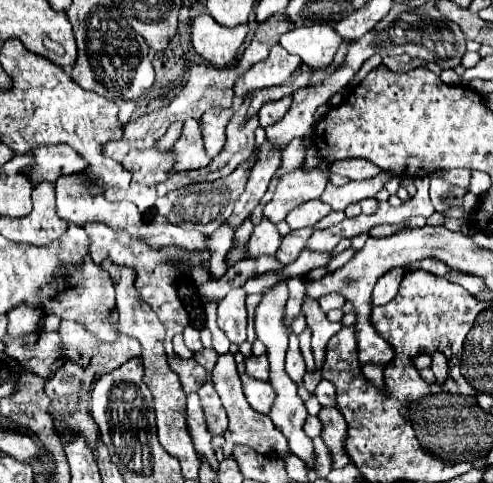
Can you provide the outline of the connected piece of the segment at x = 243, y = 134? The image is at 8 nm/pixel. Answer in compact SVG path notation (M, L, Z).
M247 103L241 105L235 111L233 119L229 121L229 125L227 125L227 143L225 143L223 151L207 167L211 173L217 173L219 177L225 177L231 171L235 171L235 167L239 163L249 159L249 155L255 147L253 131L259 127L259 119L251 117L247 121L245 115L247 115Z

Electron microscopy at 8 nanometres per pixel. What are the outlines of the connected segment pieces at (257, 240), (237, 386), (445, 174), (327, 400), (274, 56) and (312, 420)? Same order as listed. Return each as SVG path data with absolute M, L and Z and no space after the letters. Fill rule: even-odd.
M263 219L251 233L251 239L247 243L247 257L255 259L259 255L275 255L281 245L281 235L277 233L277 227Z
M225 353L225 355L219 355L213 371L211 371L211 381L227 409L227 415L229 415L229 427L225 431L225 444L223 446L224 458L231 456L233 447L239 443L239 445L249 445L251 449L263 453L263 455L273 455L273 457L285 457L285 453L289 453L289 447L287 447L287 439L283 437L283 433L271 423L271 419L263 413L257 413L245 399L243 395L243 389L241 389L241 379L237 375L237 365L235 365L235 359L231 353Z
M449 169L449 171L439 171L439 177L447 179L453 185L467 187L471 183L471 171L469 169Z
M322 379L319 387L316 387L313 395L317 397L322 407L335 407L336 406L335 387L330 381L326 379Z
M275 45L267 59L255 63L239 81L239 91L235 91L237 97L245 93L245 89L257 89L257 87L271 87L285 83L285 79L301 65L301 59L297 55L287 53L281 45Z
M307 415L307 419L305 419L305 425L303 425L303 431L307 433L307 437L319 437L321 435L321 421L317 419L317 417L313 417L313 415Z

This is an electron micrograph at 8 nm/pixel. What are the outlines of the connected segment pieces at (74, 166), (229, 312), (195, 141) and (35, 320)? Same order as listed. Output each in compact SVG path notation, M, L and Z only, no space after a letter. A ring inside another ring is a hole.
M43 145L43 147L37 147L31 155L35 161L23 167L21 171L23 175L29 177L33 185L41 181L55 183L61 175L81 173L83 167L87 167L83 157L65 145Z
M239 287L235 291L229 291L225 299L221 299L217 313L219 313L219 327L225 331L231 343L245 343L247 339L247 309L245 309L245 289Z
M187 119L181 137L171 147L175 151L175 167L171 171L191 171L191 169L203 169L209 165L209 157L203 149L203 137L201 137L201 125L195 119Z
M19 305L13 307L9 311L9 327L7 333L11 337L19 337L19 335L27 335L31 331L39 331L43 325L43 311L39 307L29 307L29 305Z

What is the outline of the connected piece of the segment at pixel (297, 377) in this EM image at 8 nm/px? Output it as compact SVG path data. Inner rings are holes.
M294 332L289 335L289 349L287 349L287 359L285 359L285 369L287 369L287 375L299 385L301 399L309 399L309 393L301 385L301 379L303 379L307 367L305 367L301 349L299 349L299 339L297 339L297 335Z

